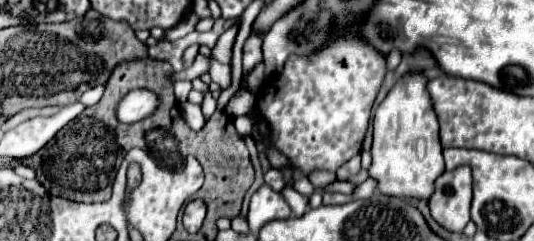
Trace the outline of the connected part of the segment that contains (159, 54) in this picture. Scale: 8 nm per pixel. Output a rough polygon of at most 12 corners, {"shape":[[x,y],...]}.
{"shape":[[199,34],[157,42],[149,48],[149,56],[169,62],[173,70],[183,70],[183,50],[197,42]]}

